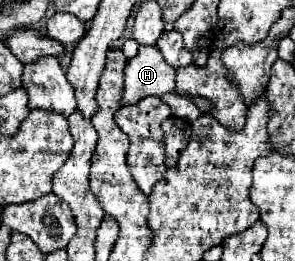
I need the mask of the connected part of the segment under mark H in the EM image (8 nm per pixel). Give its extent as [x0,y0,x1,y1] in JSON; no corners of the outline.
[121,46,175,104]

